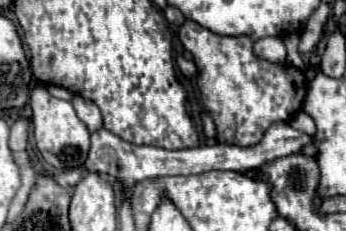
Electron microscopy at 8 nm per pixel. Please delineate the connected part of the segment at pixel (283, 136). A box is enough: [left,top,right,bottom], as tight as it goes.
[84,122,314,188]

